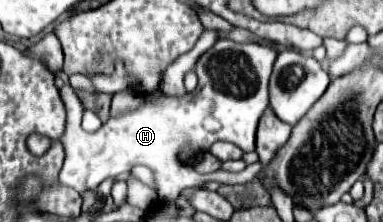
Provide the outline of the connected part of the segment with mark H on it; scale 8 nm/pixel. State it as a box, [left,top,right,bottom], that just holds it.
[58,38,278,194]

